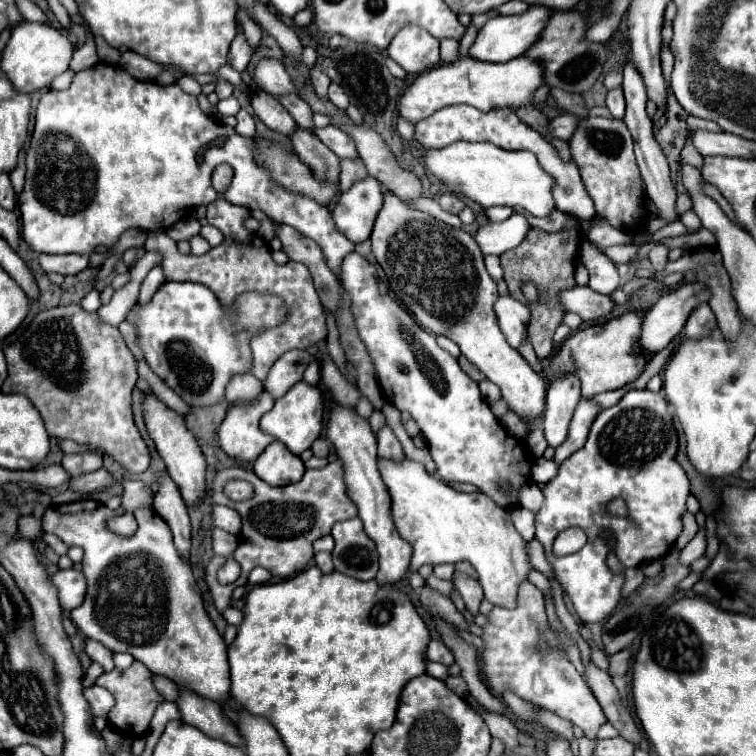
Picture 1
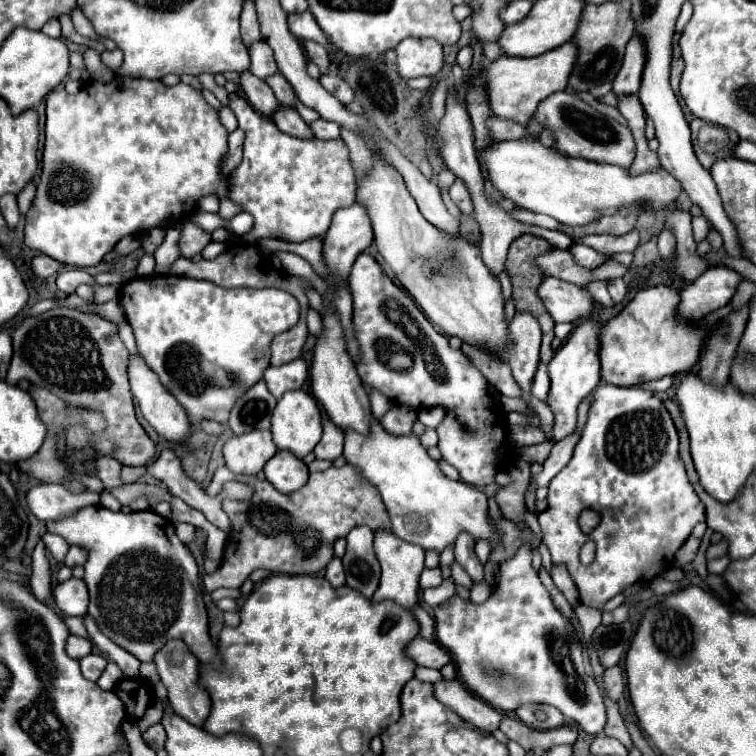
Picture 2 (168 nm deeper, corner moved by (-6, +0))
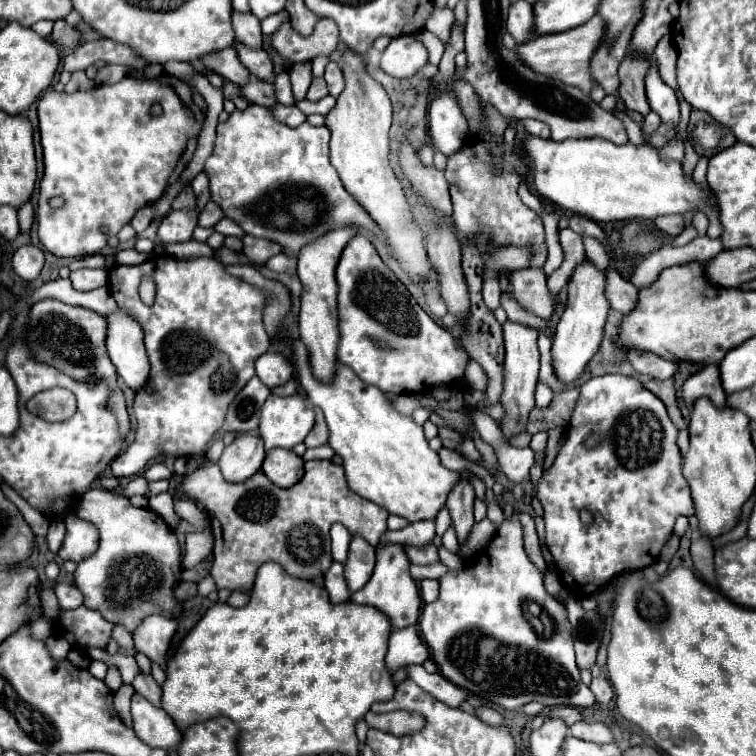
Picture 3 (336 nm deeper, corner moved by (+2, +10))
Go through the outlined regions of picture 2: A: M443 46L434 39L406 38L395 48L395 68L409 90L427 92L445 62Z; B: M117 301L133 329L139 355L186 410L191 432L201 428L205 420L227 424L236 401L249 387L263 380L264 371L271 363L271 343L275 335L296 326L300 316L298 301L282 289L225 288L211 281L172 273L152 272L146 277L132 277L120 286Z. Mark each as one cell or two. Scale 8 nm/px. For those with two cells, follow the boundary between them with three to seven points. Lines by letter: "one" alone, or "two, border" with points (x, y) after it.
A: two, border (433, 78), (430, 76), (417, 76), (415, 78), (408, 78), (405, 81)
B: one

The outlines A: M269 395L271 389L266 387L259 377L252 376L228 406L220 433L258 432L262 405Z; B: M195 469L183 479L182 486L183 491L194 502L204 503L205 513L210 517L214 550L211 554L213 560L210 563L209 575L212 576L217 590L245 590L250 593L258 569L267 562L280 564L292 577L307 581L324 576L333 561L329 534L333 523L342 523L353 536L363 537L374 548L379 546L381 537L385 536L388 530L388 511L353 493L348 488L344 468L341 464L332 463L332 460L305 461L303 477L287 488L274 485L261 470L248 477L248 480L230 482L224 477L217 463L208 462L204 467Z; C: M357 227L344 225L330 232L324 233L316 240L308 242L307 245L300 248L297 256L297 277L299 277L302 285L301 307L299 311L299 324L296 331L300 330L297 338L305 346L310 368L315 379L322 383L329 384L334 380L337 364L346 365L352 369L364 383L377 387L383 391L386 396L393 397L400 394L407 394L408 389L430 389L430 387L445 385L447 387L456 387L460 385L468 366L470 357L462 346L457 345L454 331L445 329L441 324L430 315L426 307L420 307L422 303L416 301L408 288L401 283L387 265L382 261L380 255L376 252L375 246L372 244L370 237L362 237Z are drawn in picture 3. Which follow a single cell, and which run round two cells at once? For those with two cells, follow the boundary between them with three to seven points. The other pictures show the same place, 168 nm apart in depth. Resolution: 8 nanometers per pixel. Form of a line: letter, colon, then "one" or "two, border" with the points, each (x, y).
A: one
B: one
C: two, border (359, 232), (341, 251), (334, 274), (337, 282), (338, 362)

